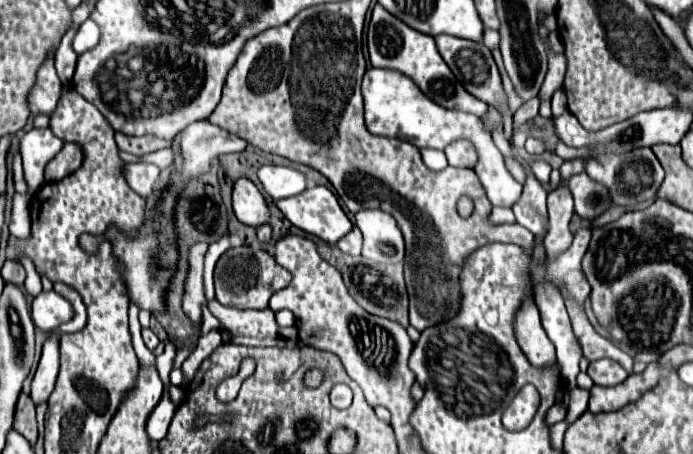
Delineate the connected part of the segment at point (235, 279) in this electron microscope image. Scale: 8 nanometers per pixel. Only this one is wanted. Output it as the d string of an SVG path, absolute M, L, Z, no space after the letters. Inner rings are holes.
M246 245L242 247L236 247L236 249L228 249L216 263L216 269L214 269L214 285L216 285L216 299L222 303L222 305L228 305L228 307L238 307L238 309L266 309L268 307L268 301L270 297L278 291L278 289L284 289L288 283L292 281L292 275L280 267L274 257L268 253L268 251L254 251Z

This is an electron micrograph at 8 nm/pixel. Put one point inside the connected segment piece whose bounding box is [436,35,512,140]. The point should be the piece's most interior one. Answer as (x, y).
(471, 62)

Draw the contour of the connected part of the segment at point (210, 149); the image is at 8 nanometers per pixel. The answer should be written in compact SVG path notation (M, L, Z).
M196 121L180 133L180 151L184 159L180 177L202 175L208 171L210 159L224 153L240 153L244 149L246 141L240 137L230 137L210 121Z

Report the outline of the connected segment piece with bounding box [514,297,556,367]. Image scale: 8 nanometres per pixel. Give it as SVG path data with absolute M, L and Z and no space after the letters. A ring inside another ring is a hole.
M532 297L518 309L518 319L514 319L514 335L534 367L548 367L556 361L554 345L542 329L540 313L536 303L532 303Z

